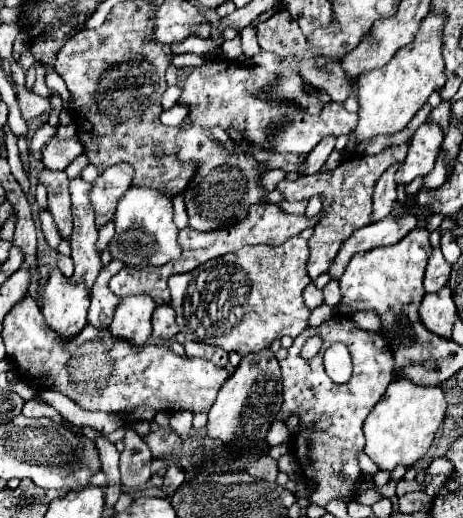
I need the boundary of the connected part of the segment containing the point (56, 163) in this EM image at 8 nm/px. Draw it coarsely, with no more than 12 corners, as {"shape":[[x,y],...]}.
{"shape":[[53,136],[41,150],[49,170],[65,170],[83,144]]}

